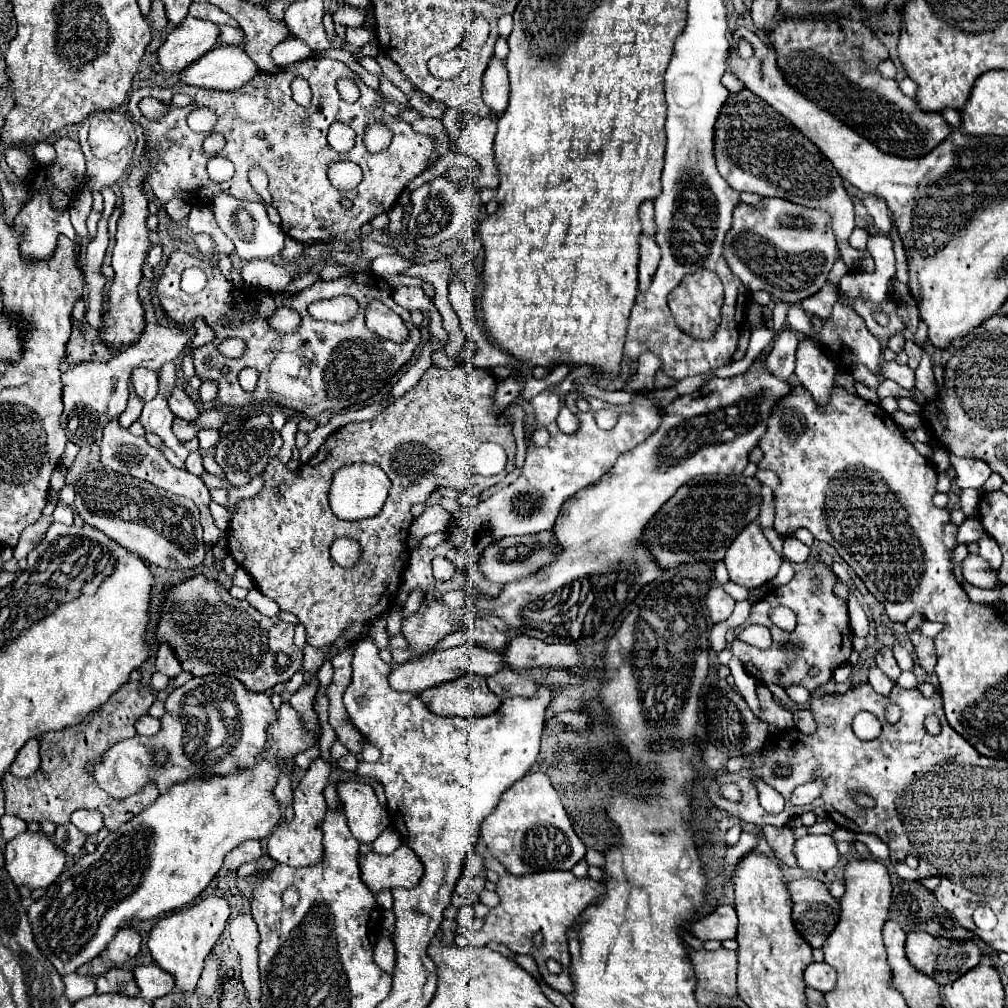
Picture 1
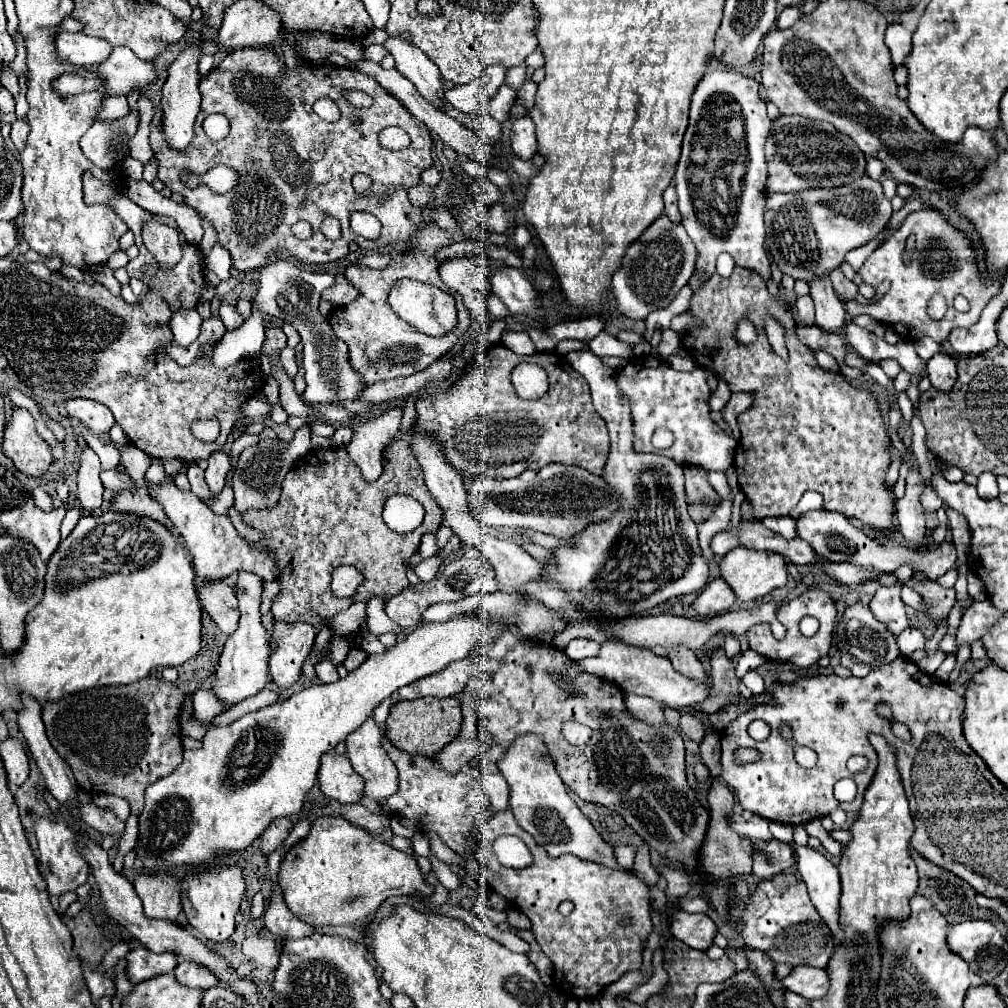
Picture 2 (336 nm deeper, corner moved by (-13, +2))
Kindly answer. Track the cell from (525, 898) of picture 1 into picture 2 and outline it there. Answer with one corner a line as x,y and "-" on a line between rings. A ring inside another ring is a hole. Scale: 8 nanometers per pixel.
510,809
496,813
492,817
492,821
488,821
480,829
478,839
480,839
480,847
476,851
476,859
478,859
480,867
482,867
484,879
488,881
488,885
496,893
502,893
512,907
520,909
526,917
530,917
536,941
540,943
542,951
554,963
554,985
556,985
556,989
560,993
566,993
568,997
574,997
574,999
596,997
602,989
616,983
626,971
640,969
640,965
642,965
642,941
652,931
652,919
650,919
650,889
634,873
614,871
614,869
608,869
602,863
586,861
586,859
580,859
580,857
574,857
574,855
560,855
556,859
550,857
546,853
546,849
542,849
530,837
530,833
526,833
522,827
516,825
516,819
514,819
-
500,835
520,837
528,845
528,849
532,851
534,863
530,867
526,867
526,869
508,869
508,867
504,867
494,857
494,853
490,851
490,843
-
564,899
574,903
574,911
568,917
564,917
558,911
558,905
-
624,917
630,917
630,925
620,923

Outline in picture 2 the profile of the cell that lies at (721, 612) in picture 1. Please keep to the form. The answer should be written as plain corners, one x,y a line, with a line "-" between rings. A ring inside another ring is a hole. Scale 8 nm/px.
714,579
700,591
700,595
694,601
694,609
700,617
710,619
710,617
716,617
720,613
730,611
734,603
736,603
736,595
726,585
726,581

